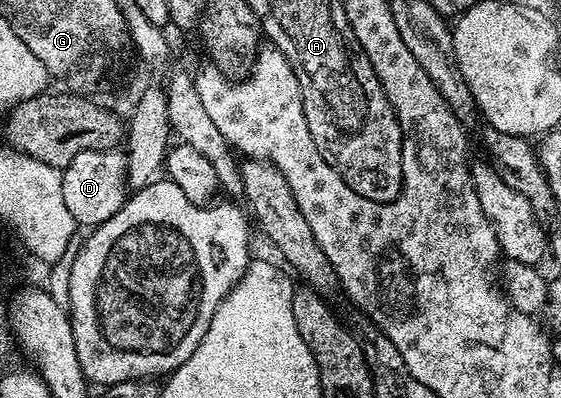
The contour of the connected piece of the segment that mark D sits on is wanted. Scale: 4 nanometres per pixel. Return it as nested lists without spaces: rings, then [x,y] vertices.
[[[119,148],[82,151],[66,166],[61,175],[63,202],[74,215],[77,226],[95,227],[114,215],[126,200],[128,158]]]

